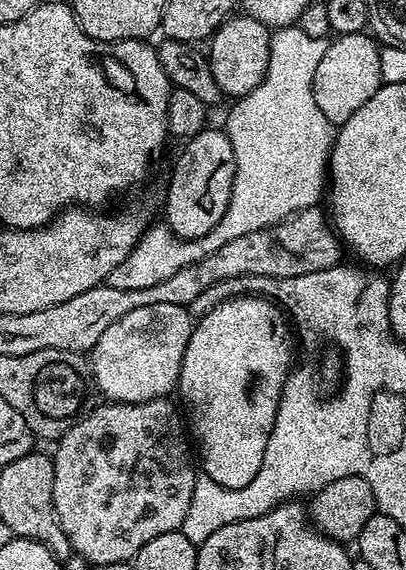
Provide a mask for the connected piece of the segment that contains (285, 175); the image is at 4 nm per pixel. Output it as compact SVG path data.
M296 24L283 26L271 33L270 59L264 80L252 92L248 92L231 105L234 107L231 108L230 115L224 123L236 160L236 172L230 203L220 224L216 224L216 228L212 228L212 232L208 232L203 238L188 239L177 238L165 224L154 226L151 230L149 227L132 248L132 252L124 256L123 262L116 264L116 268L112 268L108 279L109 286L121 290L153 288L156 284L168 280L168 276L180 272L180 268L199 262L207 254L216 252L216 248L224 248L224 244L229 244L232 240L240 240L240 236L248 236L252 232L262 230L265 226L277 226L291 214L297 214L298 211L306 210L310 206L318 206L321 198L323 201L324 187L328 182L330 151L334 145L336 130L316 106L313 95L313 76L316 73L316 66L324 56L327 43L326 38L310 38Z

